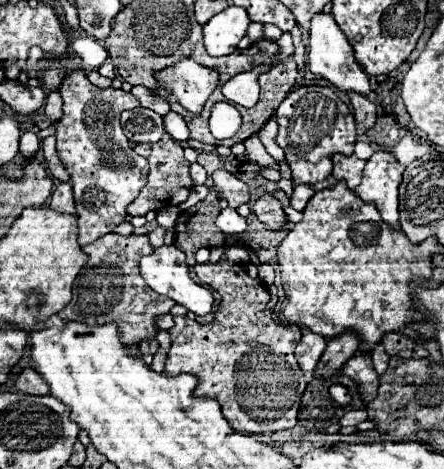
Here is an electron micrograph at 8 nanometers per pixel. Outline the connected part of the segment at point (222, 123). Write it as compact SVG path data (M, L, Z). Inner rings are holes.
M219 102L211 110L211 134L215 138L231 138L239 128L239 112L225 102Z

